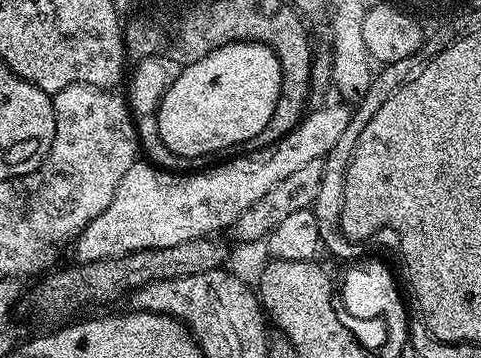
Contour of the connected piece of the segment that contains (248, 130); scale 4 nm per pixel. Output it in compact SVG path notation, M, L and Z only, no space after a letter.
M231 42L225 44L205 56L201 56L201 60L182 67L180 74L173 81L172 87L165 92L164 98L160 102L158 112L159 140L165 144L165 148L169 148L169 152L173 152L178 158L194 158L196 160L202 160L206 154L215 154L218 150L227 150L230 146L242 147L243 143L251 142L253 136L257 136L261 132L261 128L265 128L265 124L269 124L281 91L283 91L283 65L279 62L279 56L274 45L267 45L264 42Z

